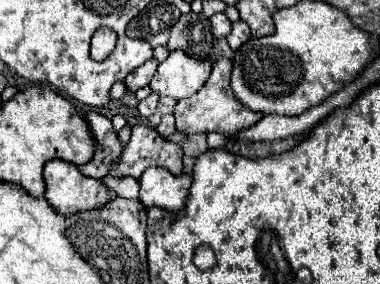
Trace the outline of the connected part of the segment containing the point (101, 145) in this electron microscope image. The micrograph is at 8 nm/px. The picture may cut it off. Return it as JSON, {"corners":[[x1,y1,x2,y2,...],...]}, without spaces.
{"corners":[[88,113,86,121,92,127,92,133,98,141,98,149,90,163,80,167,80,173,92,179,104,179,110,175,112,165,120,161,120,155,124,151,124,143,118,139,118,133,112,129,112,123,108,117,100,113]]}

